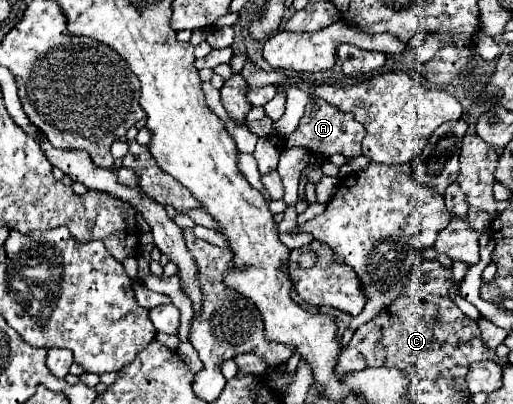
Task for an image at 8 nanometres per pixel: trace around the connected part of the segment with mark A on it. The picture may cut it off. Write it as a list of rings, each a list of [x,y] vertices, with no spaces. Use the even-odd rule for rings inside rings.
[[[311,97],[307,107],[305,107],[305,115],[301,117],[299,127],[291,135],[283,137],[281,141],[283,141],[283,147],[287,147],[287,149],[303,147],[309,153],[321,155],[323,159],[329,159],[335,153],[341,153],[347,159],[351,159],[351,157],[359,157],[361,155],[363,137],[365,137],[365,127],[361,123],[357,123],[351,113],[343,113],[335,105],[329,105],[323,99],[317,99],[317,97],[313,99]]]

